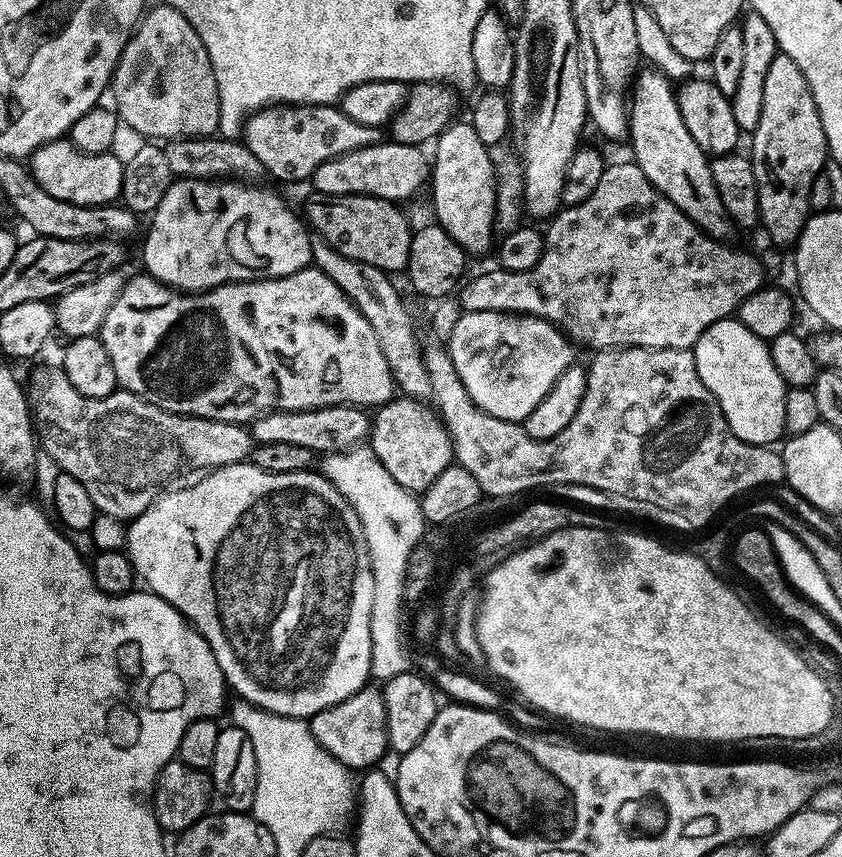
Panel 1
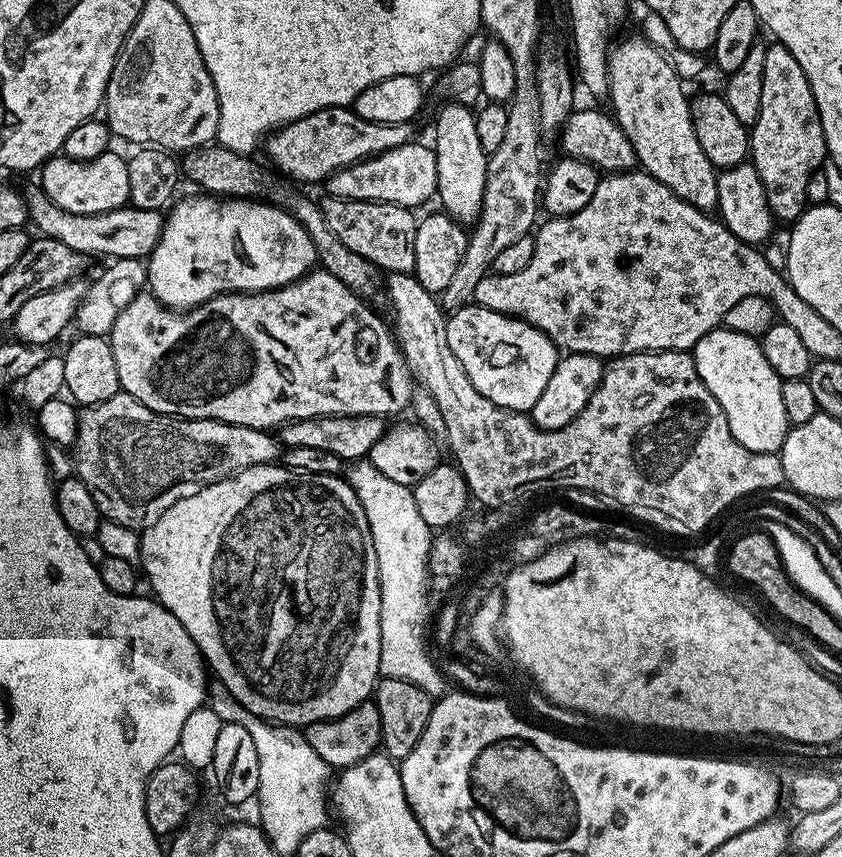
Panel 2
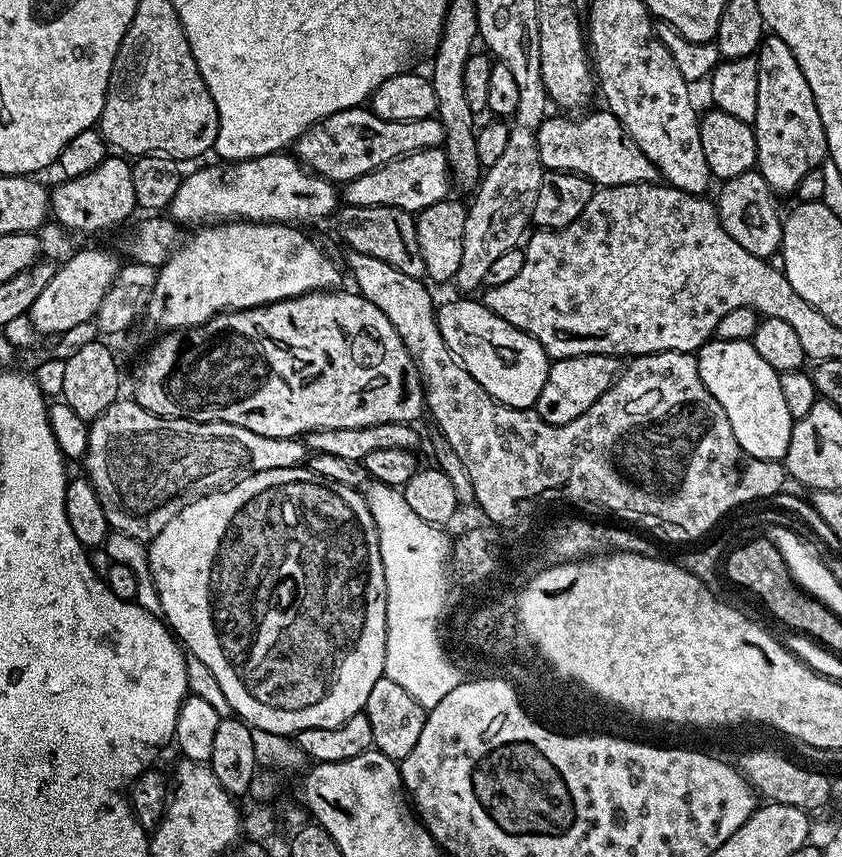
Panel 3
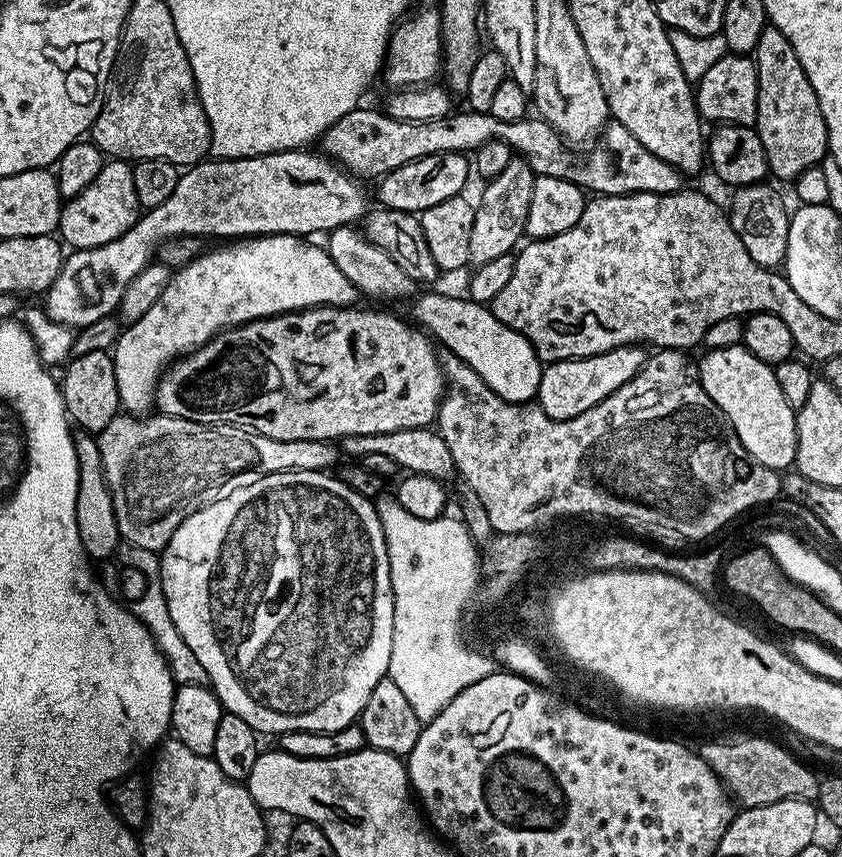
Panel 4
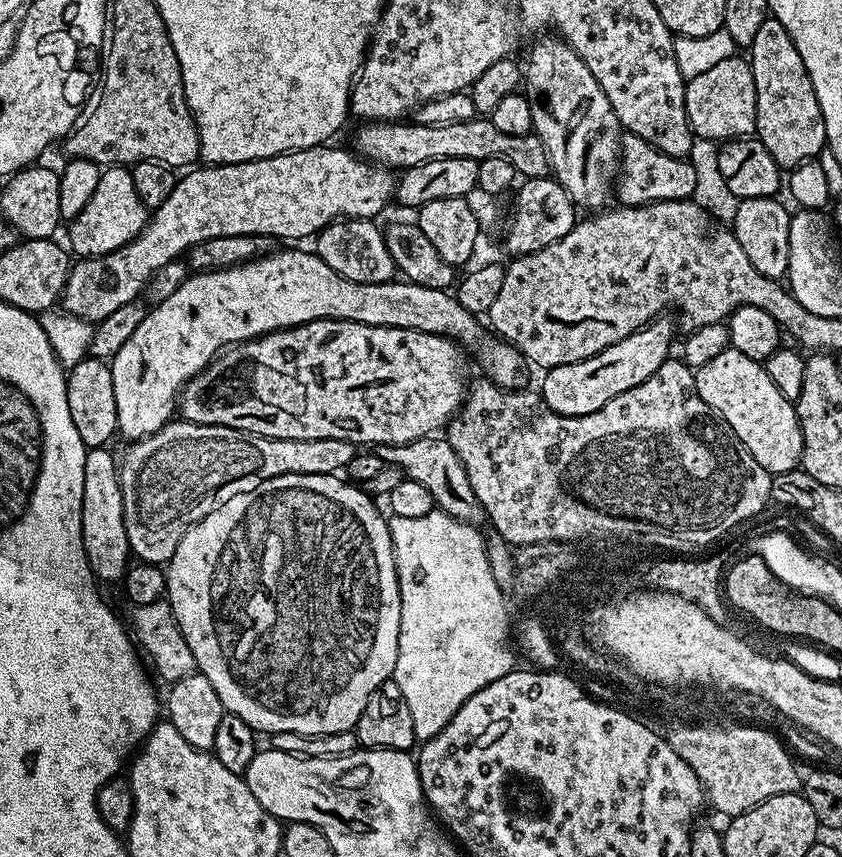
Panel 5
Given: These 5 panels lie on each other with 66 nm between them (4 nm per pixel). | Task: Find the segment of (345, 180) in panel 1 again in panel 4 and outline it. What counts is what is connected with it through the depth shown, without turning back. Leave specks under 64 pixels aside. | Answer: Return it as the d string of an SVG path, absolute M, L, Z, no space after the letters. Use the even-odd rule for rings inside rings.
M443 152L442 154L430 154L426 158L418 158L418 162L406 162L406 166L398 166L398 170L390 170L386 175L379 177L376 188L376 196L385 208L402 210L419 214L430 210L430 206L438 206L438 202L446 202L446 198L454 198L465 191L468 184L468 172L470 176L470 160L462 152Z

